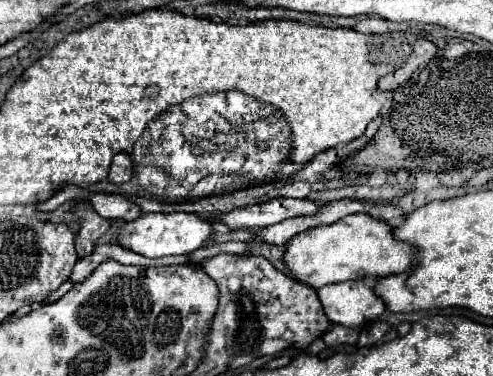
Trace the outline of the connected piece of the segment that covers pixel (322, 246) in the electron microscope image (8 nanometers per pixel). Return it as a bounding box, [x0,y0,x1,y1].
[284,213,418,289]

